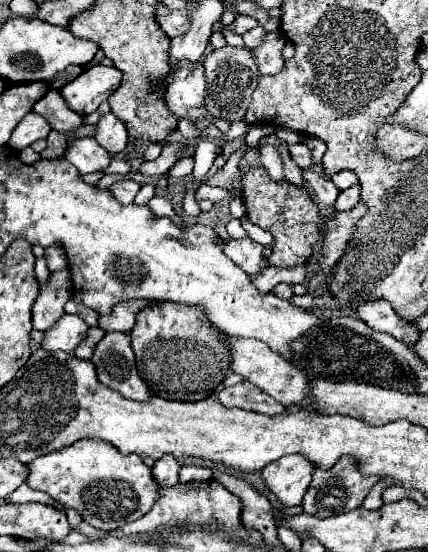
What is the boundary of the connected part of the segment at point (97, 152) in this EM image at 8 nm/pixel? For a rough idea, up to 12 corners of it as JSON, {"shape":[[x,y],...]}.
{"shape":[[78,138],[64,158],[80,174],[104,172],[112,160],[94,138]]}

